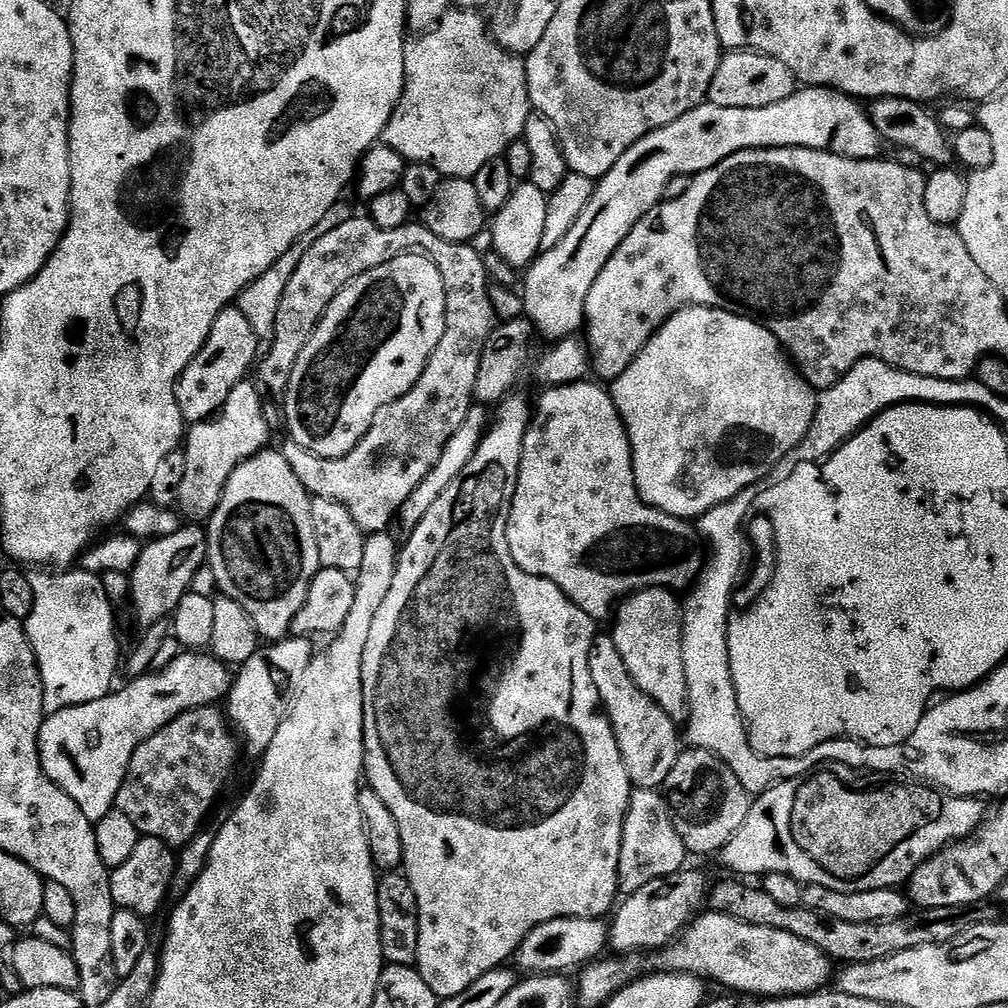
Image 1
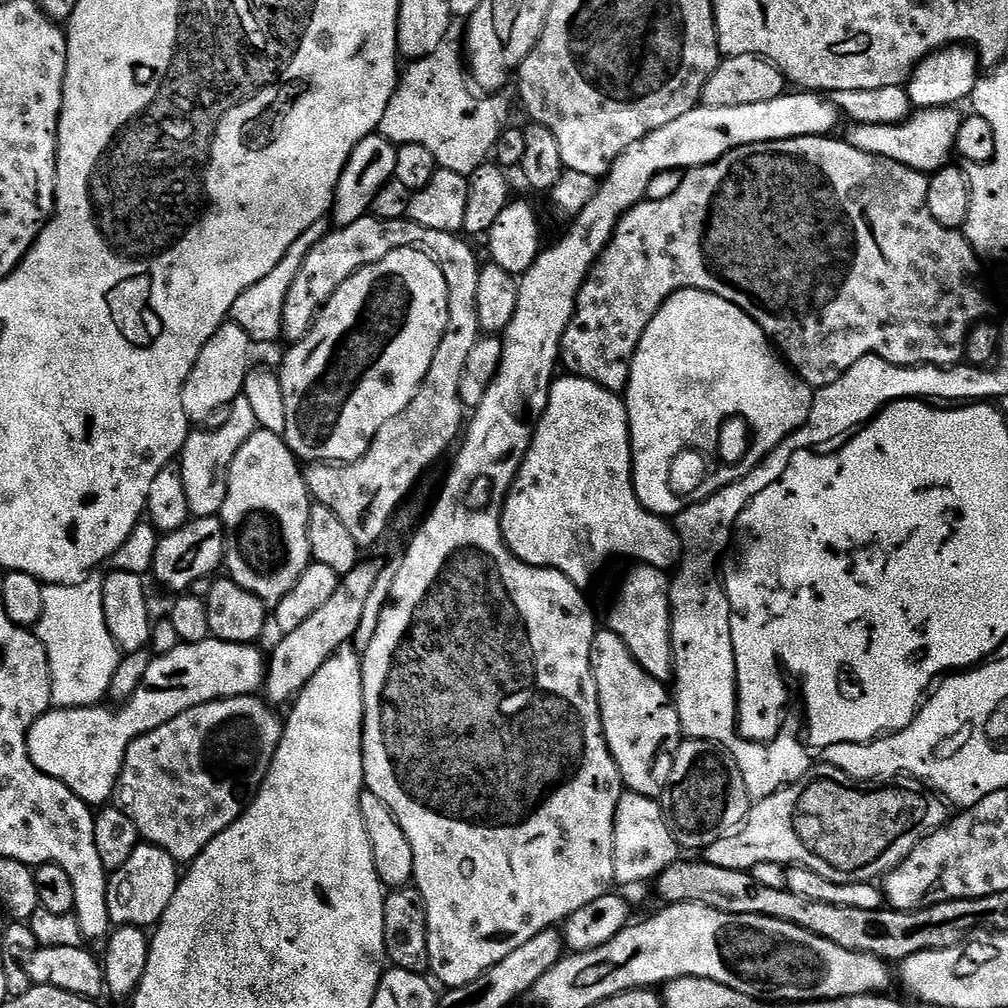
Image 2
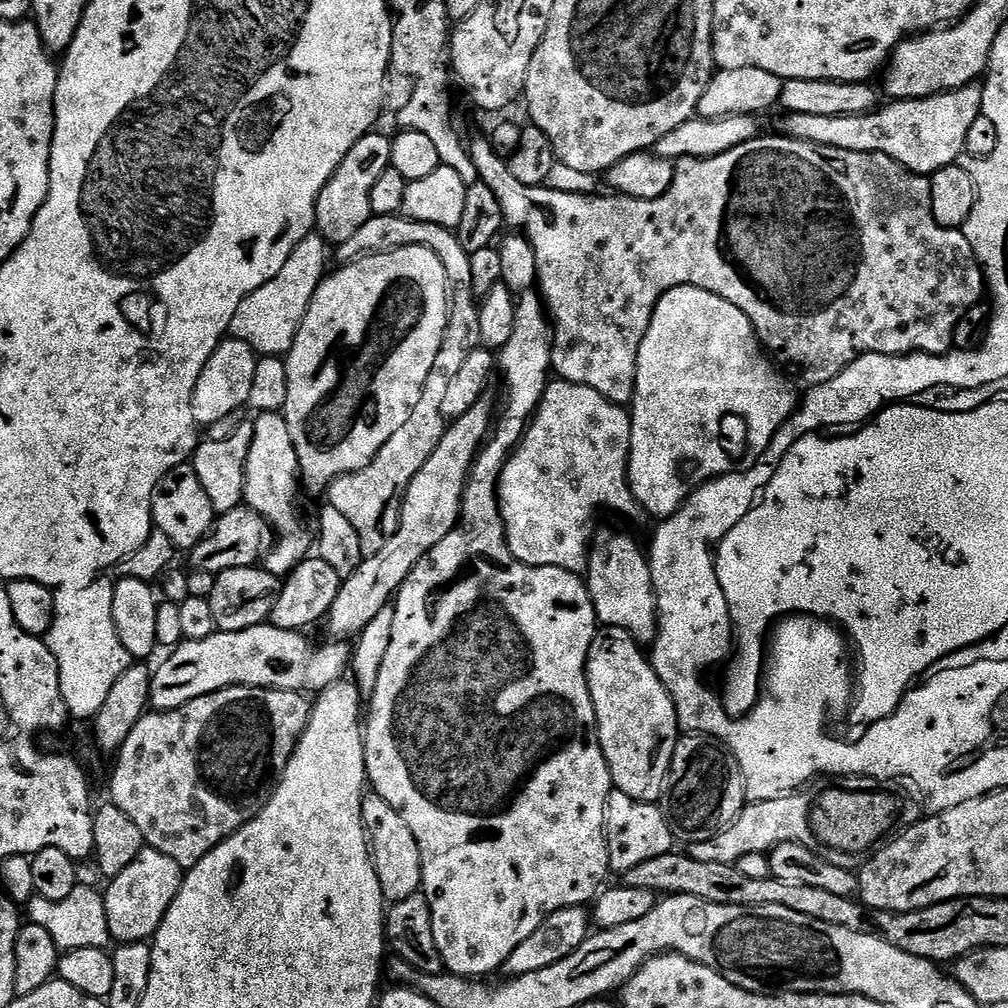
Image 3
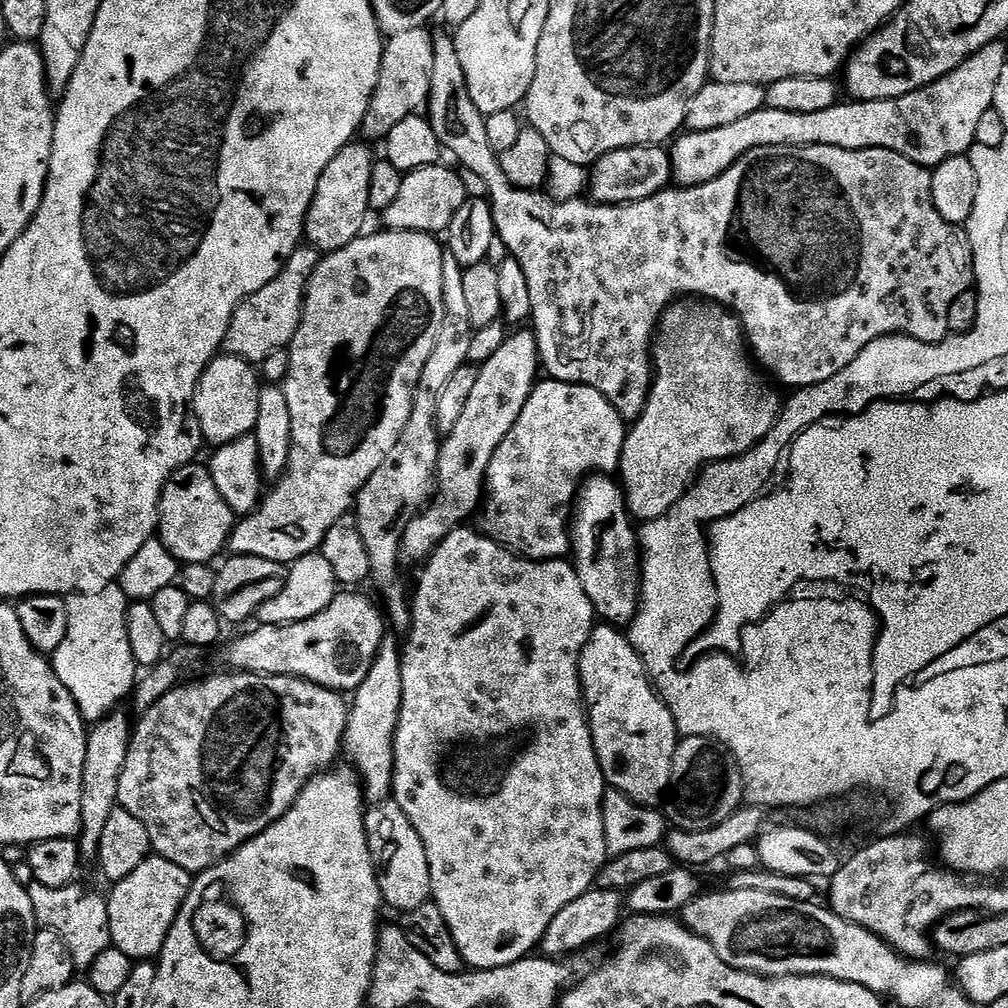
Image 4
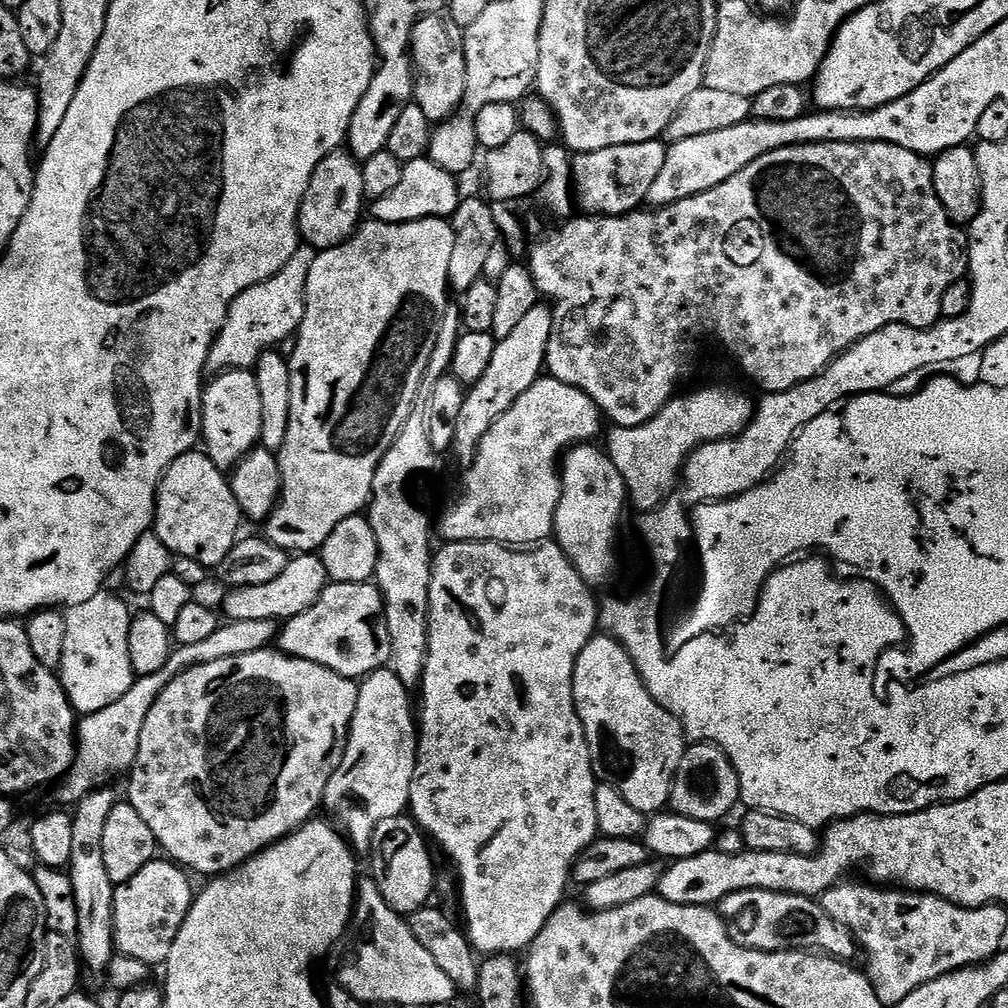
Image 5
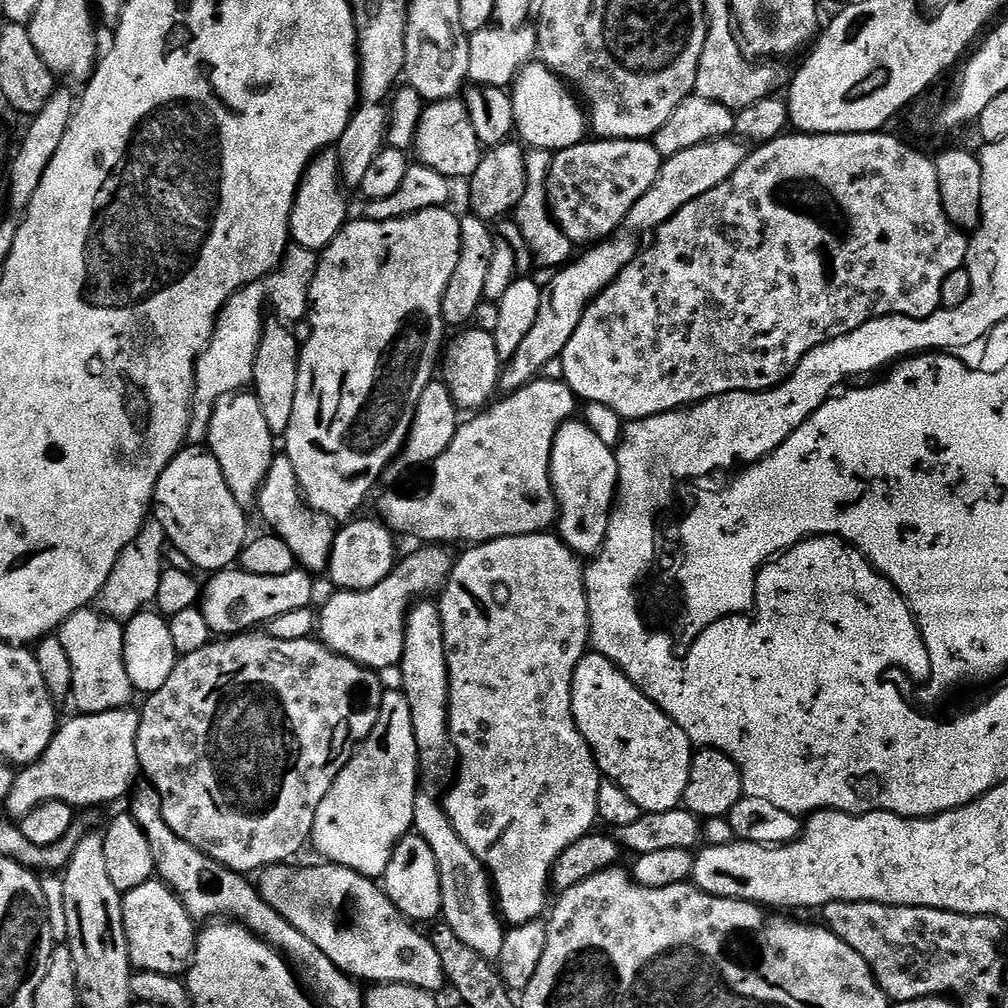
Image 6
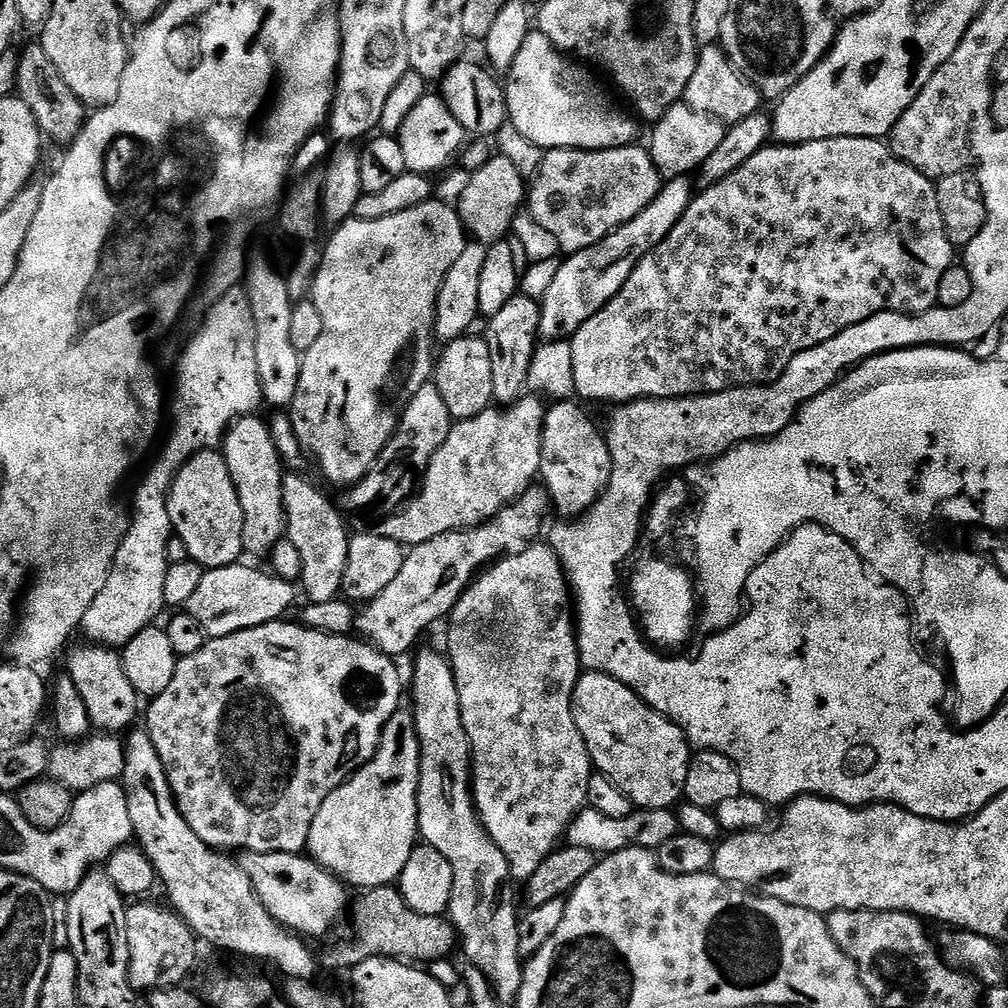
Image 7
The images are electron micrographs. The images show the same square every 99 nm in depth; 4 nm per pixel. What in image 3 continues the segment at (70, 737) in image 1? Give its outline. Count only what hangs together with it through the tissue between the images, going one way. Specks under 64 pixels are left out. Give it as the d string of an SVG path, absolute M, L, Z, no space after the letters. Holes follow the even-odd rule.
M270 622L250 626L250 630L237 632L217 631L210 638L201 640L184 640L177 648L171 649L160 665L155 665L150 682L149 705L155 711L169 712L175 708L186 706L186 702L194 702L194 698L202 698L206 694L214 694L218 690L226 690L234 686L247 688L281 688L287 692L301 694L319 694L331 684L345 679L350 668L353 649L344 642L328 642L312 648L303 631L291 632L282 630Z

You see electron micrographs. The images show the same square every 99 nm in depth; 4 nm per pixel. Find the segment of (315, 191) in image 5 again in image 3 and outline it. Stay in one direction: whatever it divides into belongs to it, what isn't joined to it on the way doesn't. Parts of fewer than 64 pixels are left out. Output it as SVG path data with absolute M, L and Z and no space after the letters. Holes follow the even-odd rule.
M373 130L367 136L358 138L354 146L342 158L342 162L326 182L322 194L318 194L316 203L315 231L323 236L329 245L339 246L345 244L354 234L358 234L360 227L372 215L370 210L370 190L374 182L390 166L392 145L389 137L379 136L379 131Z

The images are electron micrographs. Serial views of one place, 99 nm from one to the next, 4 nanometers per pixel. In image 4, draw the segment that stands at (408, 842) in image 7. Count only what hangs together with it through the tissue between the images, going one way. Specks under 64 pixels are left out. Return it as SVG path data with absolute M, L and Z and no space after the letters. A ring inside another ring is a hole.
M391 638L381 641L376 659L372 661L366 678L356 687L348 710L348 725L344 731L342 748L346 754L348 751L353 764L351 767L355 769L362 781L363 795L372 802L384 802L392 796L392 771L394 770L392 736L396 733L402 700L400 658L398 644L395 644Z

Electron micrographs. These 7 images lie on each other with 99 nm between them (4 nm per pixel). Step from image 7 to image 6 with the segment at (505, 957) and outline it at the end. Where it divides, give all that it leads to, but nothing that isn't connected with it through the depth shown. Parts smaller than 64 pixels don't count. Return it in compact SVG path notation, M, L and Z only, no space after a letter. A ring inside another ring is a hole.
M424 598L408 611L399 672L399 687L410 702L410 718L414 722L414 738L418 742L422 780L428 783L416 793L414 832L423 838L430 850L434 850L434 858L438 858L443 923L448 924L450 930L454 930L454 934L458 934L458 938L470 946L470 950L478 950L478 954L487 960L499 961L506 924L498 911L488 869L472 853L470 846L458 838L458 830L454 830L450 818L444 813L441 797L436 797L436 788L432 785L435 780L443 778L448 759L454 756L452 731L448 728L448 663L439 603Z

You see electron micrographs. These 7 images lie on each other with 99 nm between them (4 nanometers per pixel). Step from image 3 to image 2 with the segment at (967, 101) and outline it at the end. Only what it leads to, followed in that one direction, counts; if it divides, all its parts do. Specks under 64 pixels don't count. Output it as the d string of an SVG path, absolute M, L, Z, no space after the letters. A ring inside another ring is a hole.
M921 108L913 111L907 120L890 126L855 125L846 136L849 144L866 154L890 158L925 174L931 174L945 167L953 159L956 150L956 135L960 129L961 113L951 108Z

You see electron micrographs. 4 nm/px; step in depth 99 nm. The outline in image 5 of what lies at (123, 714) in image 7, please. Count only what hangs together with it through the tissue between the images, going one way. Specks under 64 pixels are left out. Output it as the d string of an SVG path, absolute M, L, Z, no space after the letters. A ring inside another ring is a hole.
M109 590L94 594L87 602L71 605L64 612L66 643L58 669L60 685L72 703L72 711L81 717L114 706L130 690L134 673L130 666L130 626L133 613Z

